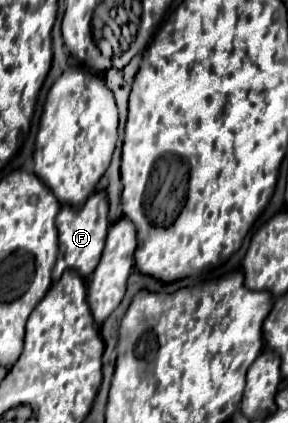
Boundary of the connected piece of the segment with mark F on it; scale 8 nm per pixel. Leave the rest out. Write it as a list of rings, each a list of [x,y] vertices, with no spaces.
[[[95,192],[81,208],[69,208],[69,206],[61,208],[55,220],[57,232],[59,232],[59,256],[53,268],[53,282],[57,282],[63,270],[67,268],[77,270],[85,278],[93,274],[93,270],[99,264],[103,246],[105,246],[105,238],[107,238],[107,228],[109,228],[107,210],[109,210],[109,202],[103,192]]]

